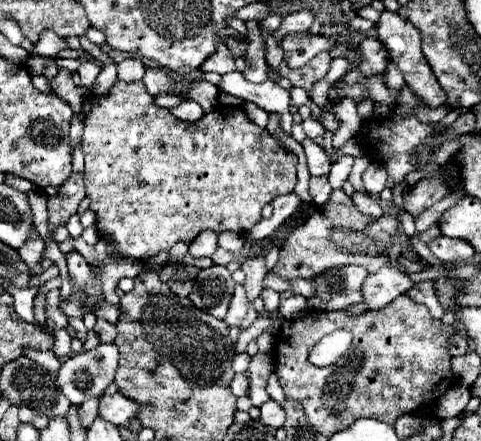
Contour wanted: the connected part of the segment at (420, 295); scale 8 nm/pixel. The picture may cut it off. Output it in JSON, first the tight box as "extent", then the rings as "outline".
{"extent":[406,282,444,318],"outline":[[[418,282],[418,284],[414,284],[406,292],[406,296],[410,296],[418,304],[424,304],[430,310],[432,318],[442,318],[444,308],[440,306],[440,300],[436,298],[436,286],[432,286],[432,282]]]}

